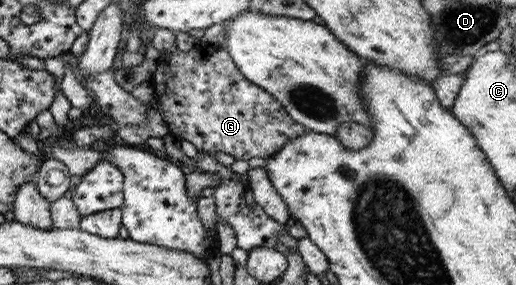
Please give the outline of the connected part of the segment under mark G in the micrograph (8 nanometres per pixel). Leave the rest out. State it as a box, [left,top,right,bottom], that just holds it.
[149,41,307,160]

